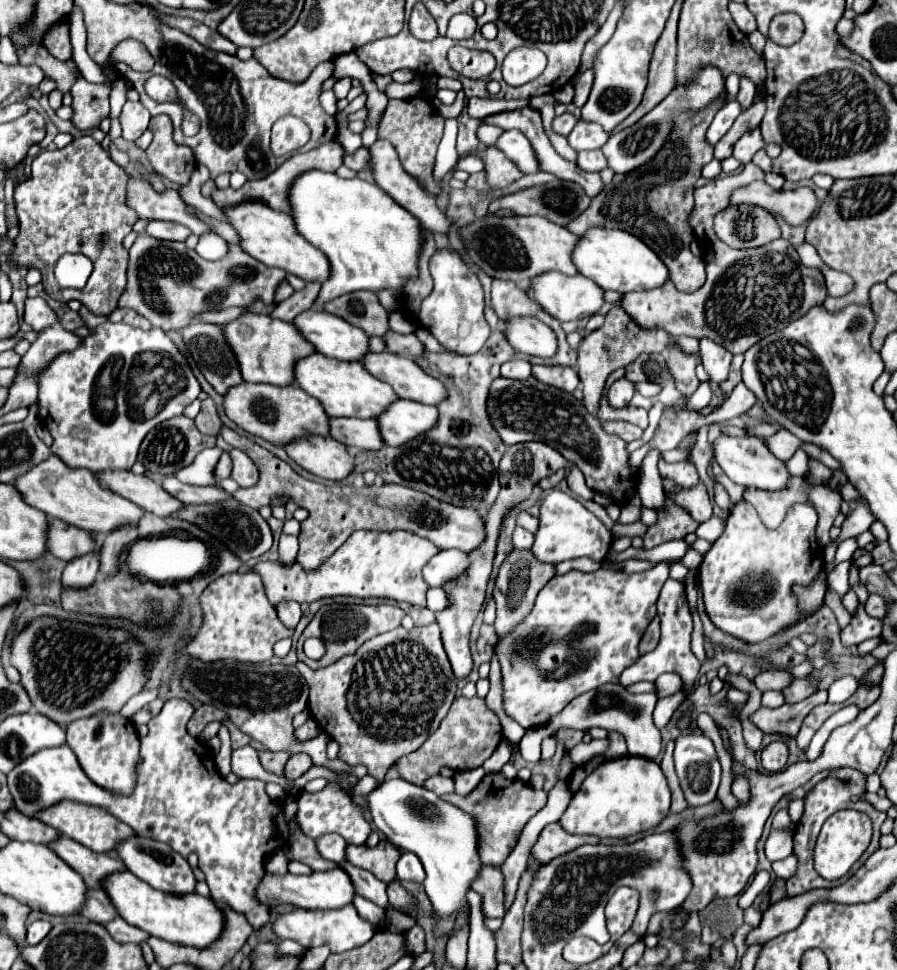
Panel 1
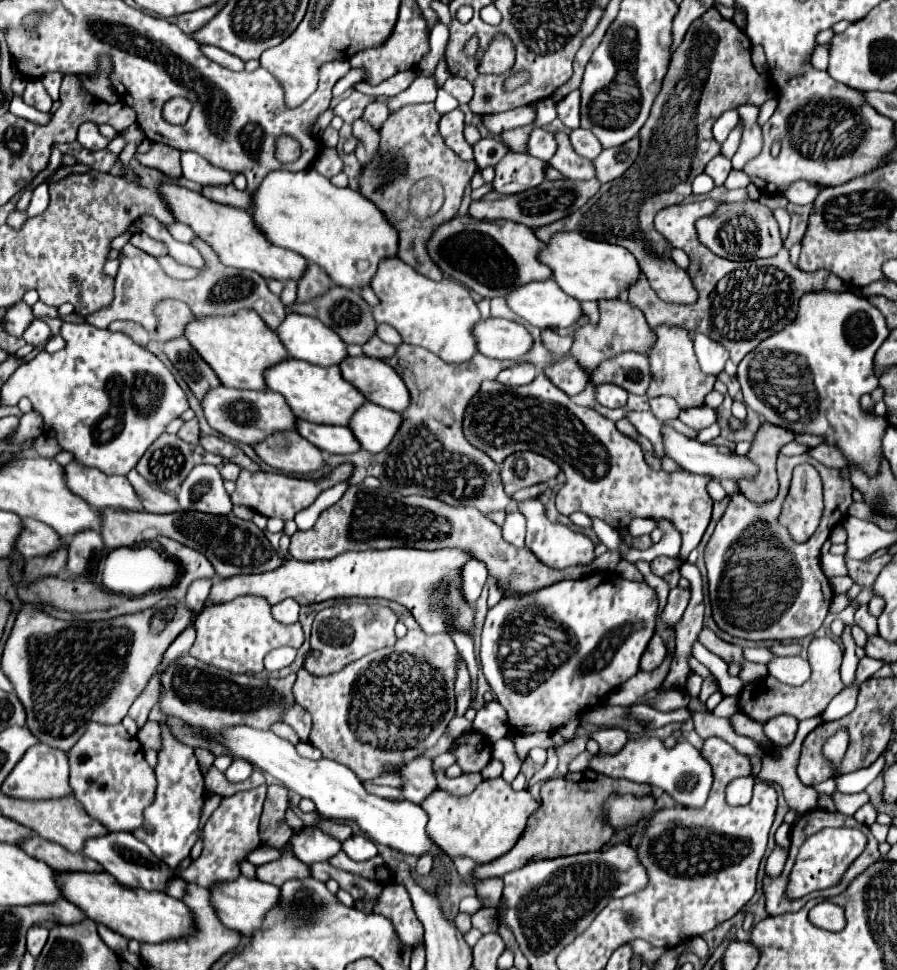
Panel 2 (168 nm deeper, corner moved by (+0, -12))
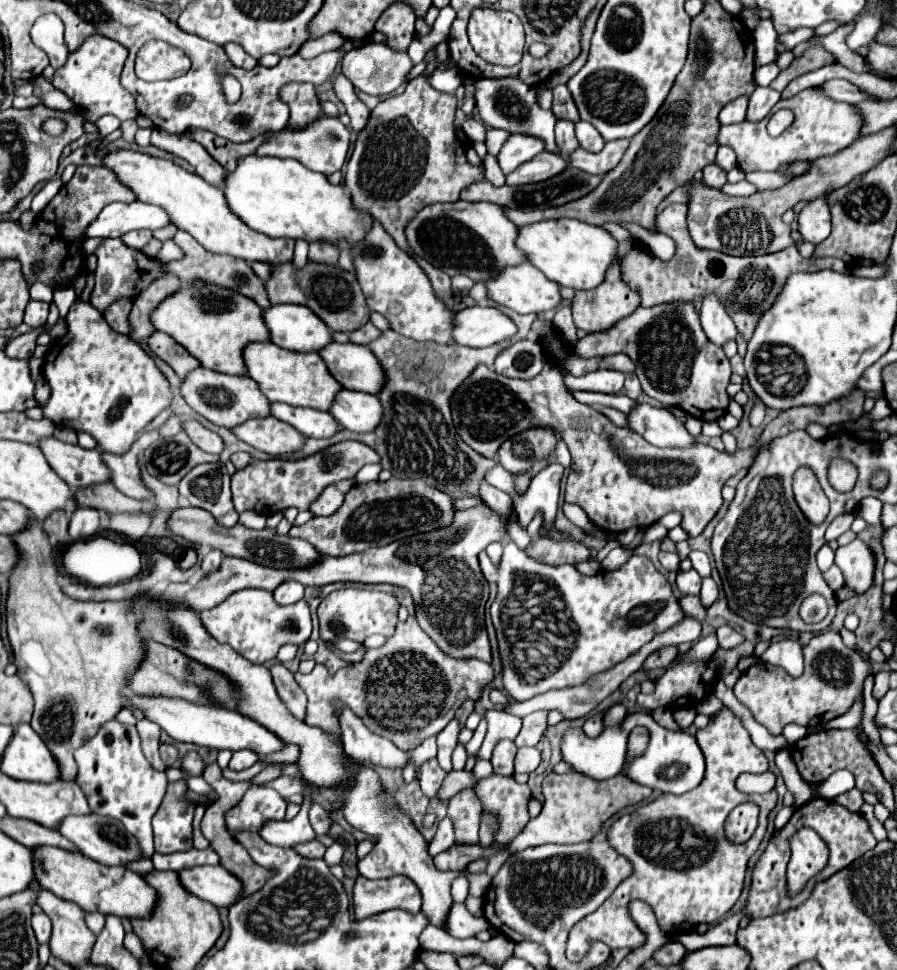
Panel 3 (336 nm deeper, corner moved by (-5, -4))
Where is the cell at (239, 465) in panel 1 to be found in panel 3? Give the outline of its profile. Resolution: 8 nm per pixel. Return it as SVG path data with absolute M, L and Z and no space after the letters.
M356 440L332 444L326 450L300 458L300 460L272 458L264 462L250 462L246 468L240 468L232 474L234 508L240 514L246 510L254 510L264 516L282 512L290 506L296 506L298 510L308 510L308 506L316 500L316 496L328 484L334 484L344 478L354 478L362 466L372 464L372 462L380 462L374 448L366 446L364 442L356 442Z

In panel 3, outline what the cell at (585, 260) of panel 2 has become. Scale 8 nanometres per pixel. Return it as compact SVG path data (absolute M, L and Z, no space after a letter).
M562 218L562 220L542 220L538 224L528 224L518 230L518 250L524 252L526 260L544 272L548 280L558 282L560 286L570 286L574 290L592 290L596 288L618 256L618 242L604 232L600 226L590 226L580 220Z

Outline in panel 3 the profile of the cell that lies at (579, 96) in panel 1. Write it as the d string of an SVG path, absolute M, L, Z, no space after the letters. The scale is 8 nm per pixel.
M554 86L552 88L552 94L554 94L554 100L552 100L552 112L558 120L570 120L570 122L578 122L580 116L578 116L578 110L576 110L576 104L568 92L566 86Z

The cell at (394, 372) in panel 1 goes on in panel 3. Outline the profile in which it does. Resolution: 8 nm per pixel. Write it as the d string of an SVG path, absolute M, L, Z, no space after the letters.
M330 342L318 354L322 354L330 374L348 390L376 394L384 386L384 370L366 346Z

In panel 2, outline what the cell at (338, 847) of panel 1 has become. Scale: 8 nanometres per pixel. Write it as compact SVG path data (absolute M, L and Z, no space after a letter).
M309 826L303 828L297 836L293 836L291 844L293 844L293 854L305 864L329 862L329 858L333 858L341 850L339 840Z

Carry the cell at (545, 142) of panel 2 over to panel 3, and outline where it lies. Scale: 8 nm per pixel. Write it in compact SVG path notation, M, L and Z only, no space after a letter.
M512 134L504 142L504 146L496 158L498 158L502 172L510 174L516 166L520 166L522 162L528 162L530 158L534 158L542 150L544 150L542 140L538 140L534 136L526 136L526 134Z

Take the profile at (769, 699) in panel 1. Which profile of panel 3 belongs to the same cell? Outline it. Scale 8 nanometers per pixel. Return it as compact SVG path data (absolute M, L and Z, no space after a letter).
M788 724L788 726L784 728L784 732L782 732L782 736L784 736L790 744L798 742L798 740L804 738L806 734L808 734L808 730L806 730L804 726L798 726L798 724Z

